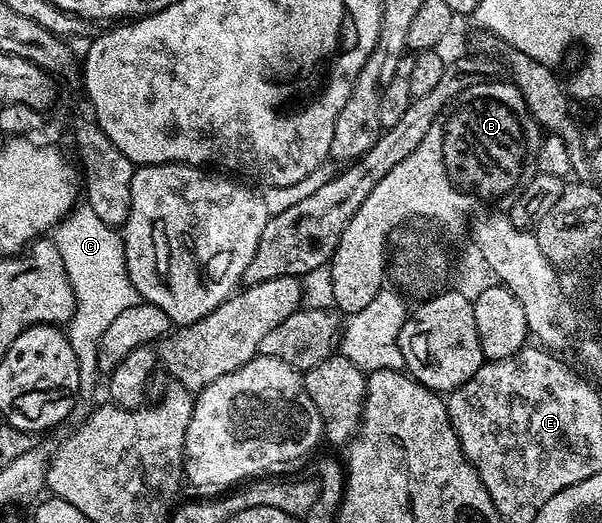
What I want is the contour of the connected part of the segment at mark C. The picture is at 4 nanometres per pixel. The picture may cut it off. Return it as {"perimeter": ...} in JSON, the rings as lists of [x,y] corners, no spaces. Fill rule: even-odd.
{"perimeter":[[[76,207],[53,229],[53,239],[59,248],[61,262],[65,262],[65,274],[75,295],[75,313],[65,331],[71,340],[73,354],[77,354],[80,385],[87,386],[97,379],[97,354],[102,335],[121,310],[136,304],[135,287],[125,266],[120,229],[101,222],[91,208]]]}

